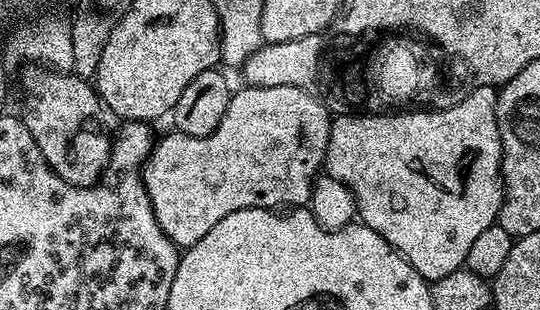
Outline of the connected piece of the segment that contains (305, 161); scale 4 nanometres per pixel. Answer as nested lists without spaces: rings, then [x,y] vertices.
[[[244,86],[241,89],[241,92],[232,92],[226,114],[222,114],[222,122],[218,122],[210,134],[191,136],[169,131],[169,136],[161,140],[159,137],[153,143],[152,152],[142,169],[144,189],[148,191],[158,226],[162,226],[166,238],[170,238],[181,250],[187,250],[198,242],[198,238],[210,234],[210,230],[214,230],[226,214],[234,214],[234,210],[280,210],[285,206],[307,205],[311,198],[313,183],[321,171],[332,129],[333,117],[328,116],[324,109],[325,101],[294,86]]]

